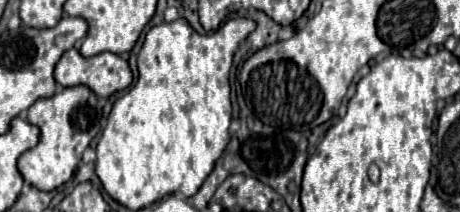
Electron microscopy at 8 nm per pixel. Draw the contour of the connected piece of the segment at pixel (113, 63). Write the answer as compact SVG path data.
M70 48L56 64L54 78L60 86L90 86L94 94L106 98L132 84L132 70L118 54L102 52L98 56L84 58L76 48Z

